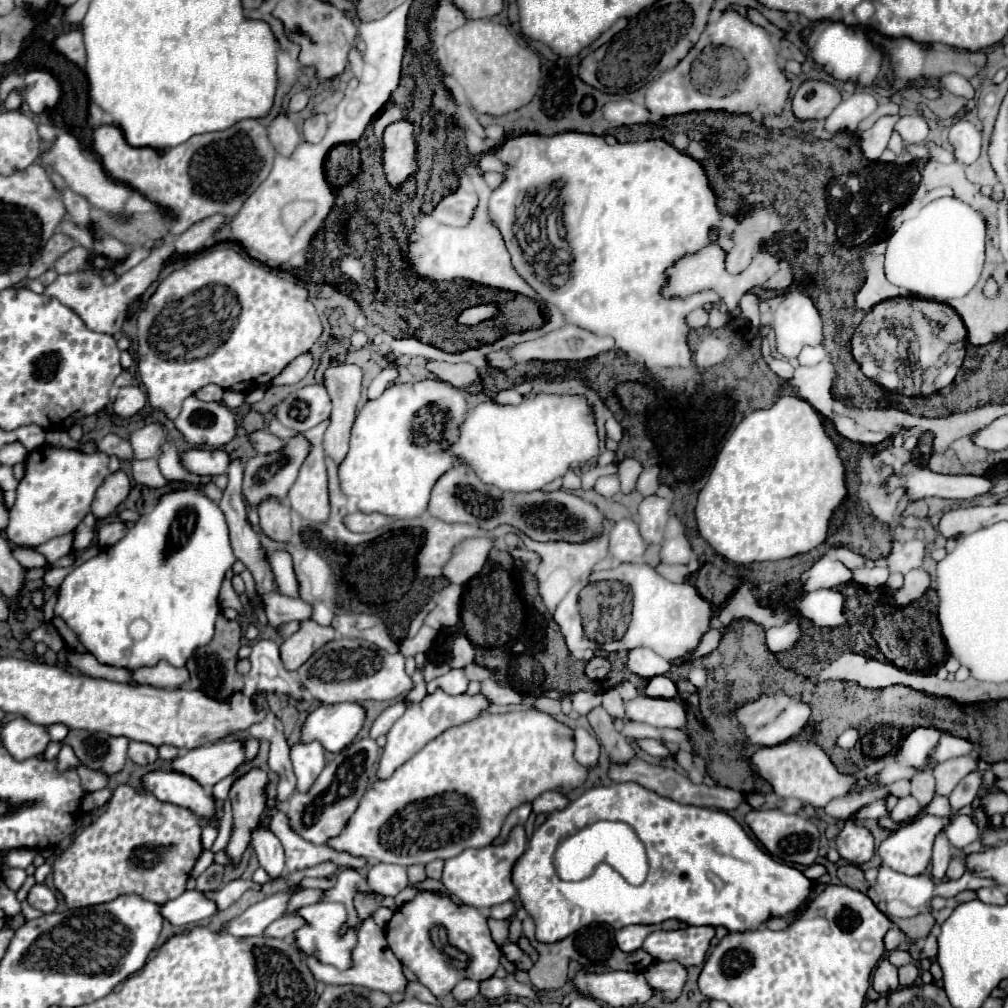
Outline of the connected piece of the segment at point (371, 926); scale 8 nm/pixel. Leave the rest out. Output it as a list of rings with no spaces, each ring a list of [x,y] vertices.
[[[367,918],[363,924],[365,924],[365,928],[363,926],[359,928],[359,942],[353,948],[353,966],[349,966],[349,970],[337,970],[335,966],[317,962],[317,958],[313,958],[313,954],[305,954],[305,952],[299,950],[295,940],[291,944],[301,954],[301,960],[309,966],[309,970],[313,972],[317,982],[325,982],[325,984],[355,984],[355,986],[363,986],[363,988],[369,988],[369,990],[379,990],[379,992],[385,992],[385,994],[395,994],[395,992],[403,994],[407,984],[409,984],[409,980],[403,974],[403,966],[401,966],[399,958],[389,948],[383,928],[379,928],[373,918]]]

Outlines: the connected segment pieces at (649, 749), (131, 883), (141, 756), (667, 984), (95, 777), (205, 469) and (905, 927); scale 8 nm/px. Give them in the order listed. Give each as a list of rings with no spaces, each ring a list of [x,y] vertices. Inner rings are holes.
[[[637,740],[637,744],[651,756],[661,756],[661,758],[667,756],[667,748],[663,746],[661,740]]]
[[[113,792],[107,810],[89,826],[81,828],[71,846],[61,852],[53,862],[55,888],[63,894],[65,904],[73,908],[85,908],[93,904],[111,902],[121,894],[139,894],[151,902],[169,902],[185,892],[185,882],[195,866],[195,860],[203,852],[199,818],[181,806],[157,802],[153,794],[139,792]]]
[[[129,742],[129,758],[135,764],[151,764],[157,760],[157,748],[145,742]]]
[[[653,962],[653,966],[643,972],[643,976],[651,988],[663,994],[667,1002],[673,1002],[683,990],[687,970],[679,962]]]
[[[79,766],[77,772],[79,772],[81,786],[83,786],[85,792],[95,792],[95,790],[101,790],[101,788],[107,786],[107,776],[103,772],[89,770],[87,766]]]
[[[191,448],[179,454],[183,468],[195,476],[219,476],[229,466],[229,454],[225,450],[199,450]]]
[[[921,912],[913,918],[893,918],[893,922],[915,942],[919,938],[925,938],[931,932],[935,918],[931,912]]]

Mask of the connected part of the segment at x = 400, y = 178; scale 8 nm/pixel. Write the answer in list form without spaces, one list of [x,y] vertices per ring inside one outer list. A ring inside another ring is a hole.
[[[399,120],[387,126],[383,134],[383,146],[385,146],[385,152],[383,152],[385,174],[387,174],[387,180],[397,188],[417,170],[417,162],[413,156],[415,138],[413,138],[411,122]]]

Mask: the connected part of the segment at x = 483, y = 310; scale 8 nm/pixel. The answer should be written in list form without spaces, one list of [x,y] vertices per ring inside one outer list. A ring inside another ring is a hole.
[[[489,303],[484,305],[475,306],[475,308],[467,308],[461,316],[459,316],[459,322],[461,324],[467,324],[467,326],[475,326],[491,316],[497,316],[499,313],[498,306],[495,303]]]

